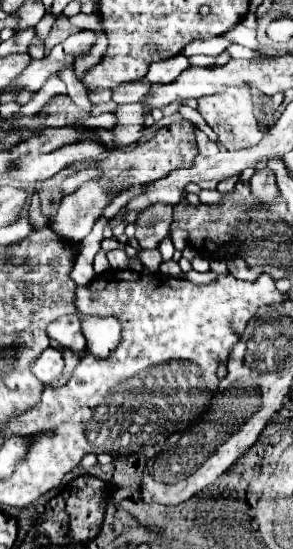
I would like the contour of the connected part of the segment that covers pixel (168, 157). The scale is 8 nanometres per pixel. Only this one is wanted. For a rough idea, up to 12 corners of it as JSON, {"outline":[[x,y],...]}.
{"outline":[[178,120],[134,150],[112,150],[102,162],[64,180],[74,192],[106,176],[120,188],[190,168],[196,126]]}

